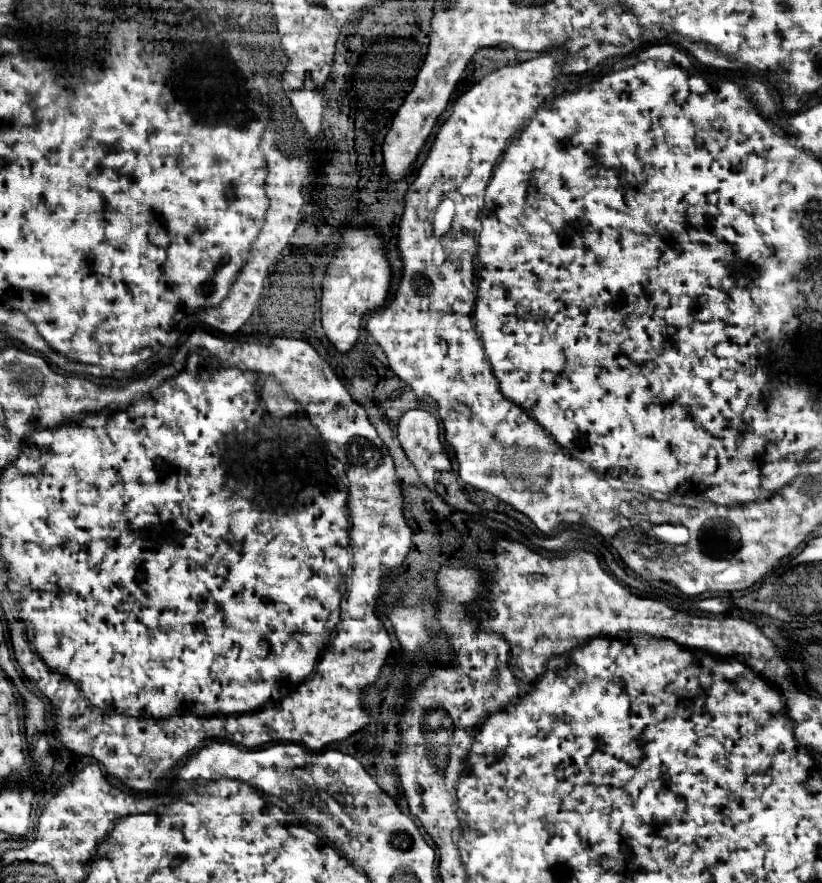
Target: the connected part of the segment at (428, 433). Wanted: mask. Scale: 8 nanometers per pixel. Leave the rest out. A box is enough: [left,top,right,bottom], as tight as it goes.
[398,410,450,488]

